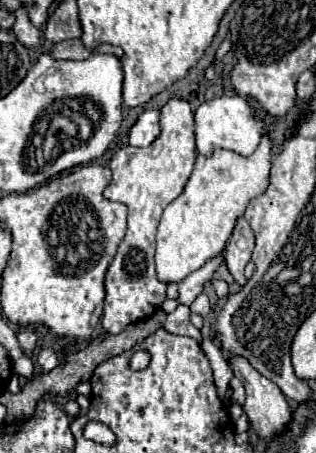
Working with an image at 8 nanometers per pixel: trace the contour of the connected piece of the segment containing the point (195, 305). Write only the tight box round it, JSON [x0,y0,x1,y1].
[191,295,211,317]

